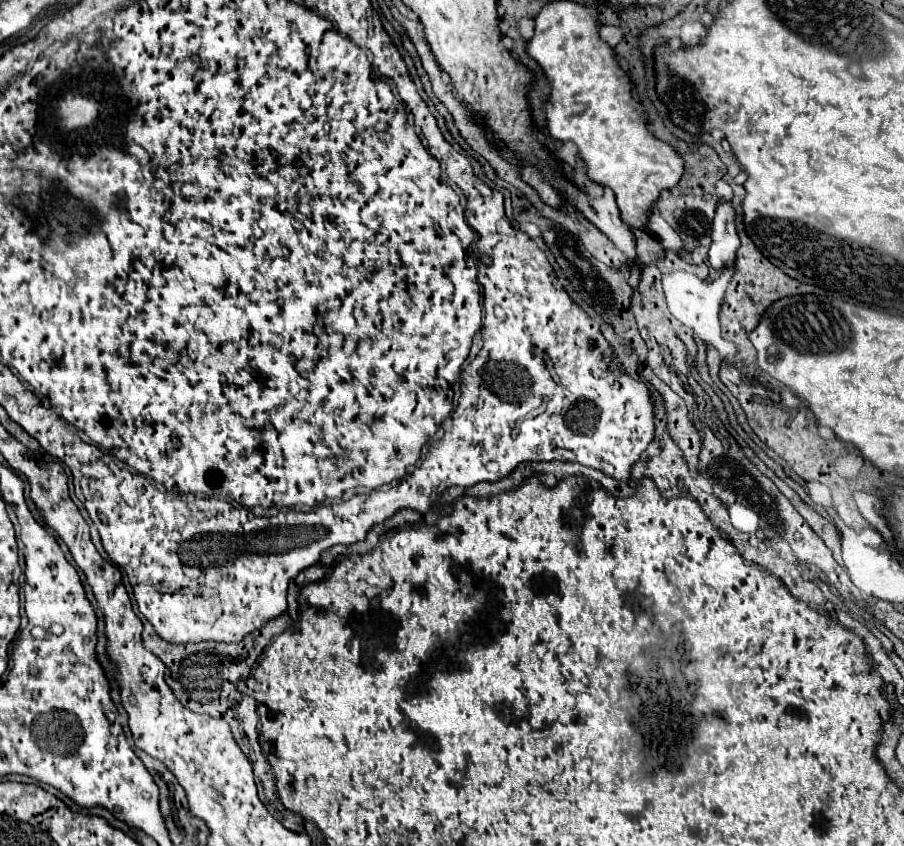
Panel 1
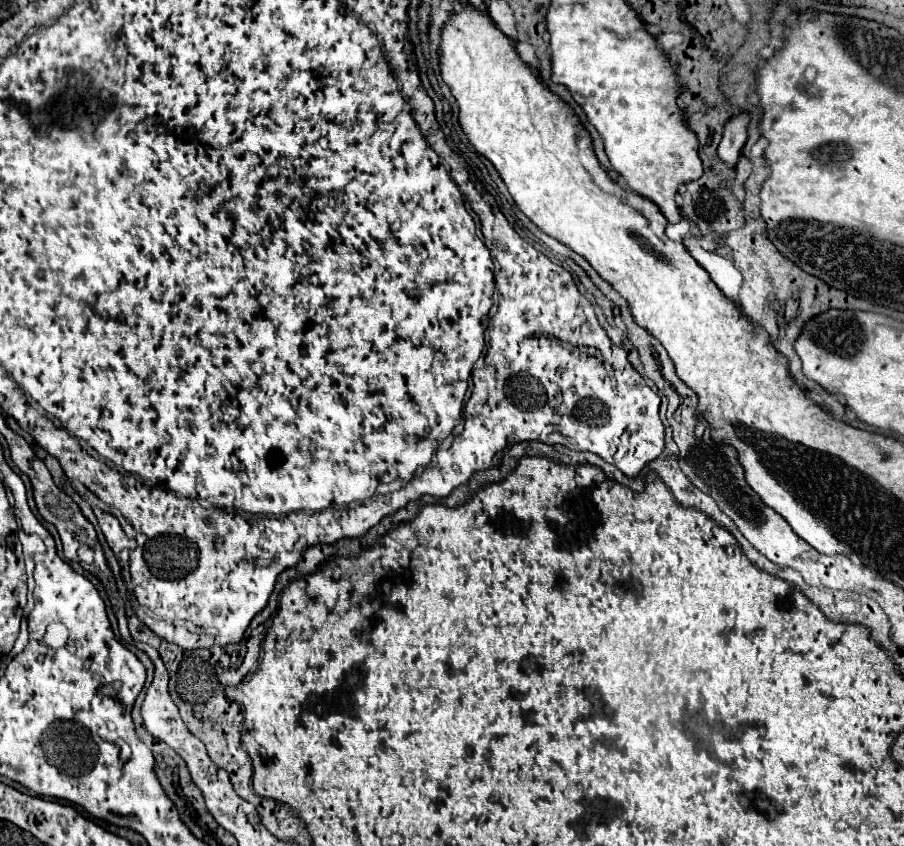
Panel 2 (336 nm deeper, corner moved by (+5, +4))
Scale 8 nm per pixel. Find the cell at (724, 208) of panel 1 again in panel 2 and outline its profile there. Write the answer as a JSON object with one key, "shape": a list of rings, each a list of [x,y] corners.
{"shape":[[[738,114],[736,118],[728,120],[724,124],[724,138],[718,146],[718,158],[728,166],[736,168],[740,160],[742,146],[746,142],[746,126],[748,126],[748,114]]]}

